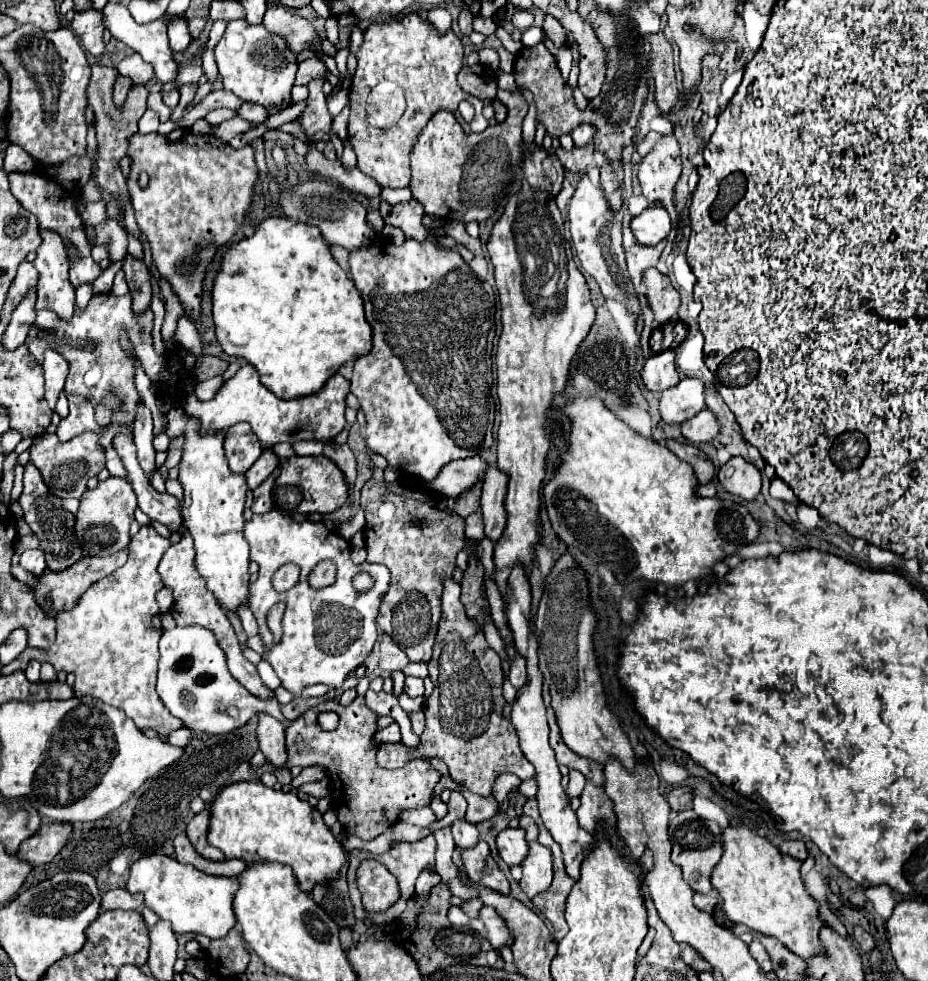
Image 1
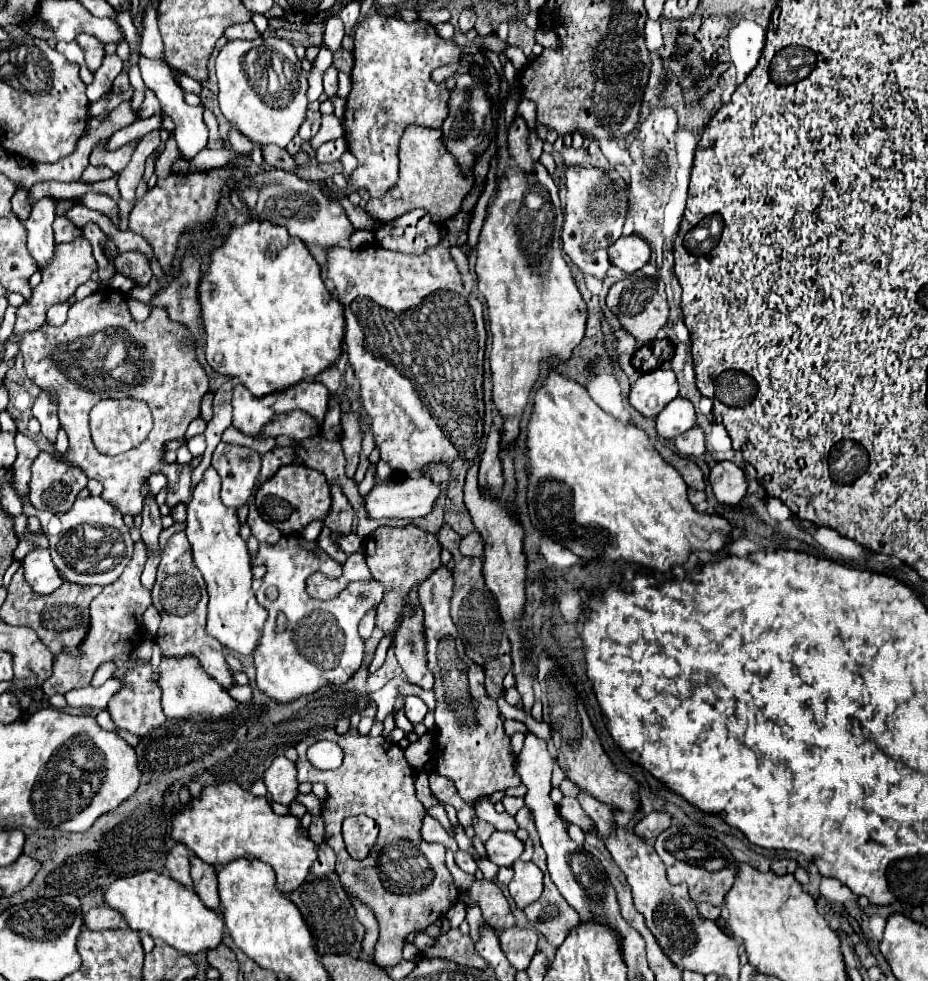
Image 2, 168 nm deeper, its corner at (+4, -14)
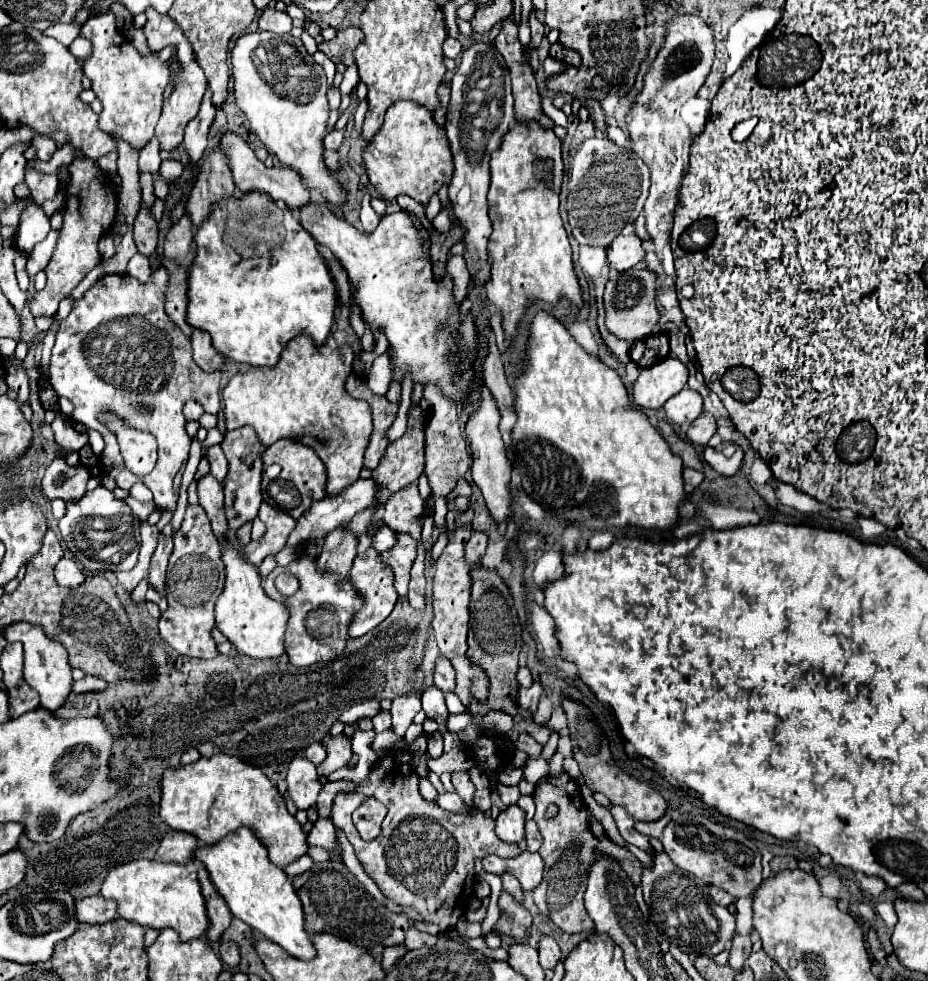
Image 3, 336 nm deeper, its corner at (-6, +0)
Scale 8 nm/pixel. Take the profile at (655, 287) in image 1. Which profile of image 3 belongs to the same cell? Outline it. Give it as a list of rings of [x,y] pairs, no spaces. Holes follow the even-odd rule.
[[[643,267],[643,269],[629,269],[625,273],[617,273],[609,279],[605,287],[605,309],[607,309],[607,329],[629,341],[639,341],[655,333],[655,327],[659,325],[661,313],[657,309],[657,291],[659,291],[659,277],[655,271]]]

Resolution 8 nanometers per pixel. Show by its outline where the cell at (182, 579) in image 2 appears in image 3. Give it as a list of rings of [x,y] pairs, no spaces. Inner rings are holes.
[[[197,505],[197,507],[187,507],[185,511],[185,519],[179,527],[179,531],[173,535],[173,553],[169,557],[169,567],[167,567],[167,581],[165,581],[165,597],[167,597],[167,611],[161,615],[159,619],[159,635],[161,639],[165,639],[179,655],[187,655],[187,657],[199,657],[199,659],[213,659],[219,655],[217,651],[217,643],[211,637],[211,631],[215,627],[215,601],[221,595],[223,583],[225,583],[225,571],[223,571],[223,563],[221,563],[221,547],[219,541],[209,525],[209,517],[207,513]]]

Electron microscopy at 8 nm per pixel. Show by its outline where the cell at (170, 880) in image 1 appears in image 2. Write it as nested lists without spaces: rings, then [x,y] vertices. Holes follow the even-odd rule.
[[[145,871],[139,875],[117,879],[109,885],[103,899],[111,909],[123,915],[123,919],[133,931],[143,931],[153,939],[161,939],[183,953],[215,949],[223,939],[225,925],[221,913],[203,907],[201,899],[195,895],[193,889],[187,889],[185,885],[173,881],[163,873]]]

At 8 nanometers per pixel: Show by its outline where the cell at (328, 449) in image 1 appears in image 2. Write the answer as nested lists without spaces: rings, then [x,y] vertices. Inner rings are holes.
[[[331,485],[331,509],[325,517],[325,527],[331,529],[331,533],[335,535],[349,535],[351,529],[351,521],[353,521],[353,509],[349,505],[349,501],[345,499],[345,495],[341,493],[339,485]]]

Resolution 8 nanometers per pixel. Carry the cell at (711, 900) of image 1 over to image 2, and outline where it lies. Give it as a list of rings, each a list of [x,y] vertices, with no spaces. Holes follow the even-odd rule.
[[[697,903],[697,909],[699,913],[703,915],[703,919],[709,919],[709,921],[717,921],[721,917],[721,909],[711,905],[711,903]]]

